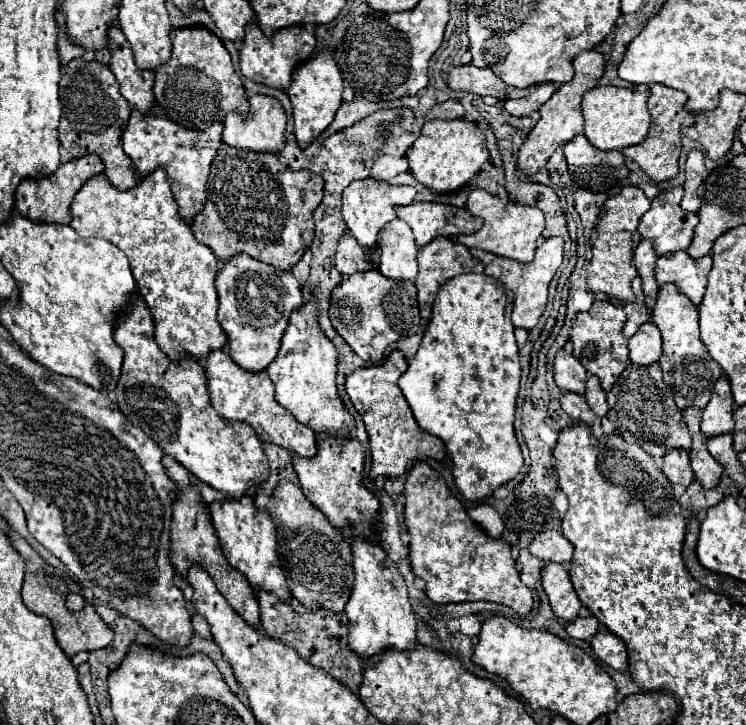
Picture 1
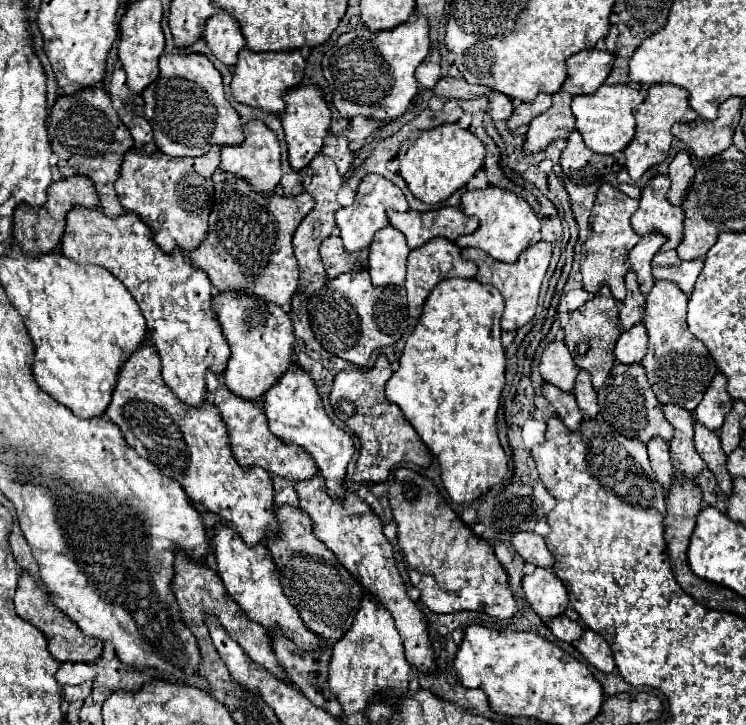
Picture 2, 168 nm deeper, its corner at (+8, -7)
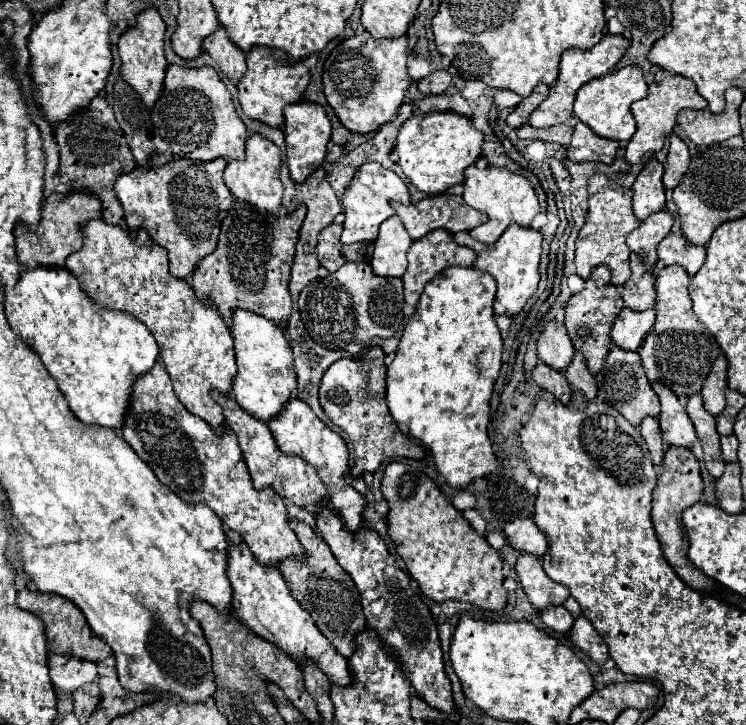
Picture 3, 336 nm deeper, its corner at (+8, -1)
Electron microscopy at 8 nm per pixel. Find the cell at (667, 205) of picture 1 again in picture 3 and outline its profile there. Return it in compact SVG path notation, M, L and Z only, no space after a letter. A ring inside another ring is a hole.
M650 159L632 185L632 191L634 191L632 207L634 207L634 215L640 221L650 217L652 213L666 209L662 173L664 173L664 167L658 163L658 159Z

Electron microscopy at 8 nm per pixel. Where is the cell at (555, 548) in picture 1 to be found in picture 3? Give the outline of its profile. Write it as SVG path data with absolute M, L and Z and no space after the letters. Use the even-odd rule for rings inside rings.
M518 517L508 525L504 525L504 535L508 537L508 543L522 553L532 553L536 557L542 557L548 549L544 533L536 527L536 523L530 517Z

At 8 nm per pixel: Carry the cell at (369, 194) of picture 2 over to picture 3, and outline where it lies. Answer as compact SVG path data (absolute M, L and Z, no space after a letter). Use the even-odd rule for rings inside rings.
M364 163L360 165L360 169L356 169L350 185L344 191L342 197L342 205L344 205L344 231L340 235L340 241L344 245L350 243L358 243L358 241L374 241L378 237L378 227L382 221L386 221L388 217L394 215L394 209L390 205L392 201L402 201L402 203L410 203L410 193L406 183L390 169L382 167L380 163Z

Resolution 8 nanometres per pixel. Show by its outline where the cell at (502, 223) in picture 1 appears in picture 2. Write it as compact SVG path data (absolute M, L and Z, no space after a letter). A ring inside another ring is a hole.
M498 187L466 191L462 195L462 211L464 211L464 215L476 215L480 219L480 225L472 235L462 235L460 239L456 239L456 245L460 249L464 249L464 247L482 249L496 261L516 263L520 253L530 247L532 237L540 231L538 217L530 209L530 205L524 199L520 199L518 195L498 189Z

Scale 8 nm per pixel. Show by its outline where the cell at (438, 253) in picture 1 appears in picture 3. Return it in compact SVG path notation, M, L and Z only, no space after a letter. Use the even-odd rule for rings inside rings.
M436 229L428 235L424 235L422 239L414 241L412 247L408 249L408 269L402 277L404 281L404 299L408 305L416 305L418 303L418 297L422 295L422 289L424 285L434 279L442 269L446 267L452 267L452 265L460 265L460 267L470 267L476 259L476 253L468 247L460 247L456 241L454 241L454 235L444 231L444 229Z

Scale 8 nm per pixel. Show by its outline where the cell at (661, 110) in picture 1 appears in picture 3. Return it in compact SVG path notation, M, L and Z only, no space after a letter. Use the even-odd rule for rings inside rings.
M658 69L654 73L654 81L648 87L648 97L632 103L632 115L636 119L636 133L626 145L626 161L634 165L634 163L640 163L642 155L660 151L664 147L666 137L672 133L672 127L676 125L676 115L680 109L706 109L706 101L700 97L700 93L696 91L690 79Z

